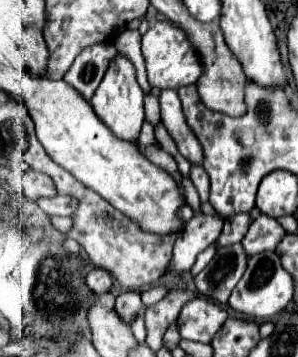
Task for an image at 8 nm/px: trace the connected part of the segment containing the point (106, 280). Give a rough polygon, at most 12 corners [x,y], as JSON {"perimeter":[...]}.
{"perimeter":[[91,268],[87,284],[93,292],[105,294],[113,286],[109,272]]}

